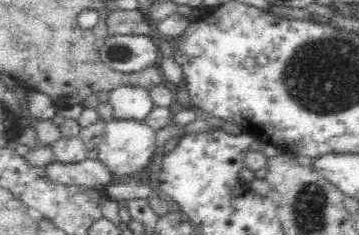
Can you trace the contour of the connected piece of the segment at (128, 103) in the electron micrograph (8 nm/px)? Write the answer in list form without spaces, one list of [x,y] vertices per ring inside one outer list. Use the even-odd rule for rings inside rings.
[[[123,85],[109,94],[114,116],[119,119],[143,121],[154,107],[150,92],[141,86]]]

